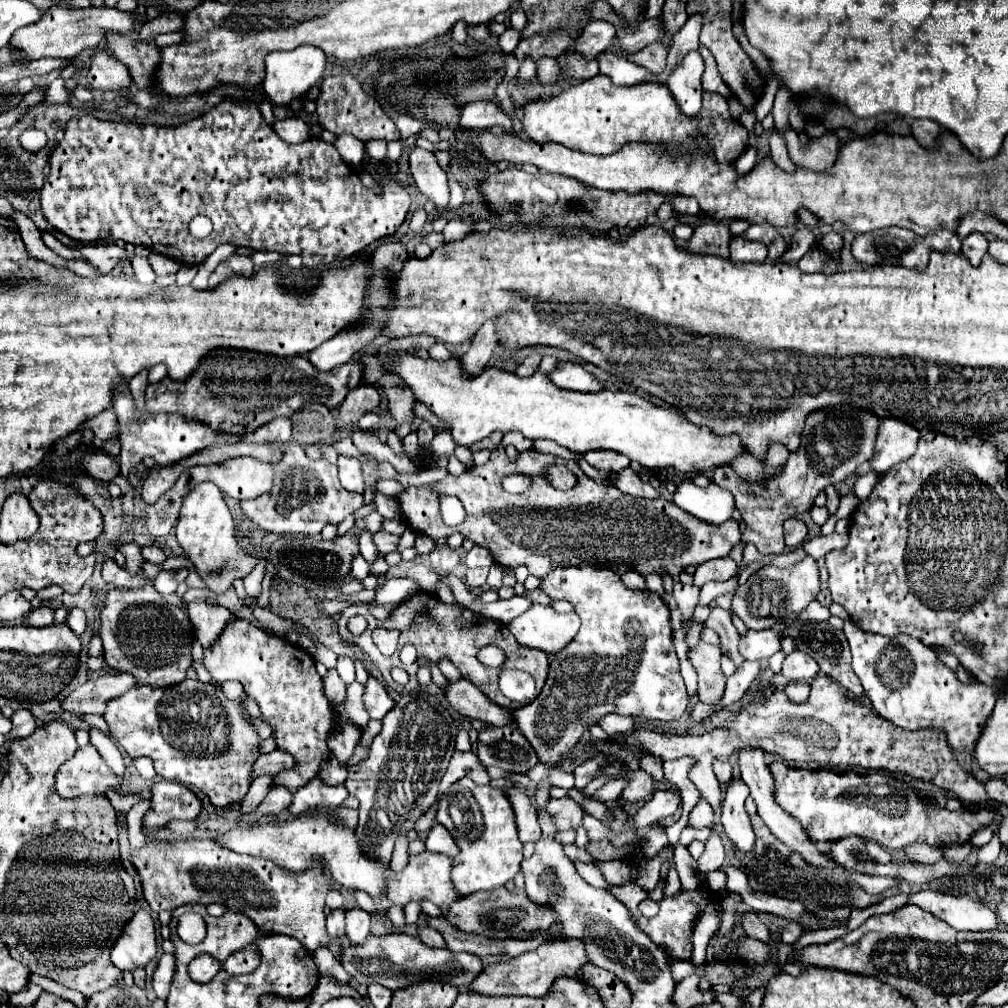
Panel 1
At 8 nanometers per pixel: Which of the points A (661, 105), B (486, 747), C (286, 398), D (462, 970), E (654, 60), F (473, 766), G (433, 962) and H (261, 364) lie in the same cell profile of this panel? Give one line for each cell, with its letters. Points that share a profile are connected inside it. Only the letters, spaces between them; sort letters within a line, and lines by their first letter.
A
B
C H
D G
E
F

